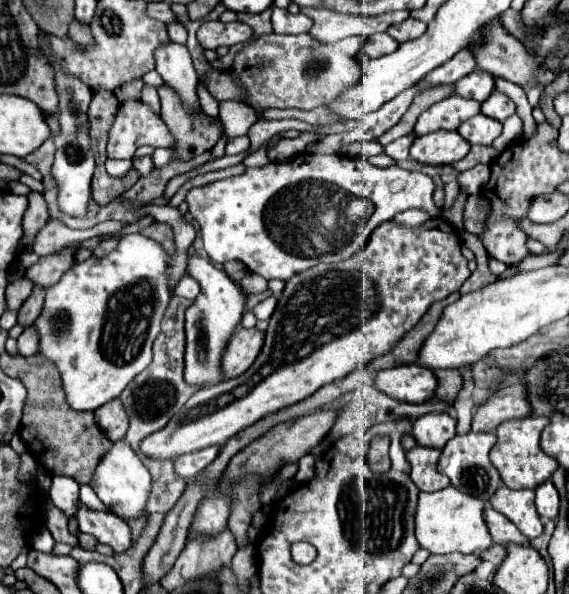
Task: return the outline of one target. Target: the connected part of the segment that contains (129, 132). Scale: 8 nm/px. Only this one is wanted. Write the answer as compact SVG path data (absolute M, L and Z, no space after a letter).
M127 99L123 103L119 103L113 125L109 129L109 141L107 141L107 157L109 159L131 159L133 153L141 147L141 145L151 145L151 147L173 147L175 145L175 137L173 133L167 129L167 125L163 125L163 119L159 113L155 113L145 101L141 99Z

